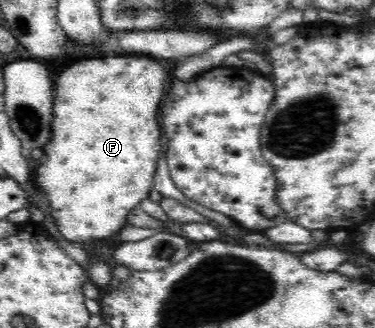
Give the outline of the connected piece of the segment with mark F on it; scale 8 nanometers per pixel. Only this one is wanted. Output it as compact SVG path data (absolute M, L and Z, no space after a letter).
M107 54L106 56L89 56L87 59L79 60L67 66L59 78L54 78L54 104L53 113L54 118L51 120L51 132L53 132L53 140L49 142L49 146L45 148L45 154L49 158L49 162L45 162L43 166L39 164L35 170L33 170L33 178L35 178L35 184L39 188L39 192L49 200L51 204L51 214L53 218L57 220L57 226L61 230L61 234L65 236L65 239L77 240L77 243L87 242L87 240L103 240L103 238L109 238L110 236L117 236L117 232L125 226L127 222L127 216L131 210L125 210L125 208L133 208L135 204L139 204L141 200L147 200L149 198L149 190L151 186L154 186L153 174L155 174L155 166L157 166L157 160L159 160L159 154L161 154L161 134L162 126L160 122L160 111L162 108L161 96L165 94L165 84L167 84L168 72L165 72L163 68L163 62L160 60L149 58L145 55L126 54L116 55Z

